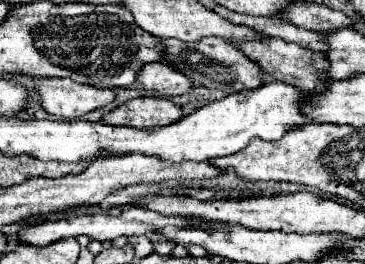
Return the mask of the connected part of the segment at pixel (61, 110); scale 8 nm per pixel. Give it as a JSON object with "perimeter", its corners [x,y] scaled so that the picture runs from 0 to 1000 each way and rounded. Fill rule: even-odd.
{"perimeter":[[[96,299],[96,314],[118,413],[173,458],[222,451],[315,375],[310,337],[266,337],[195,299]]]}

